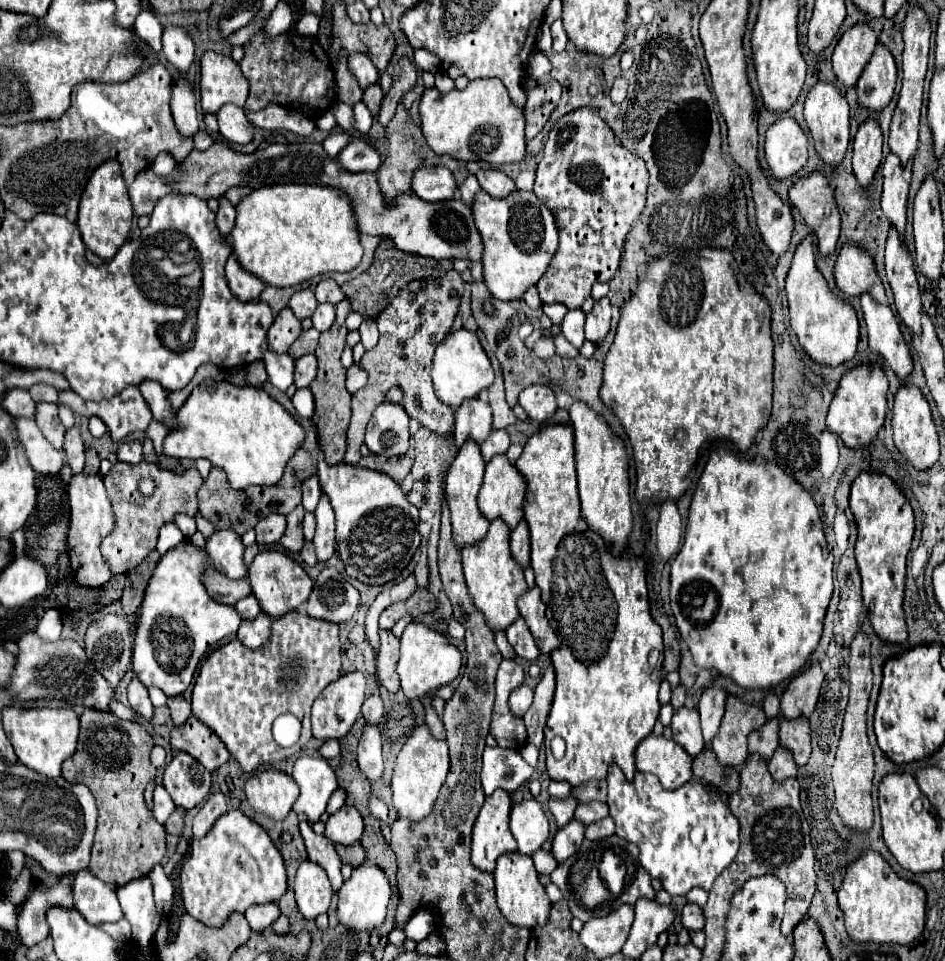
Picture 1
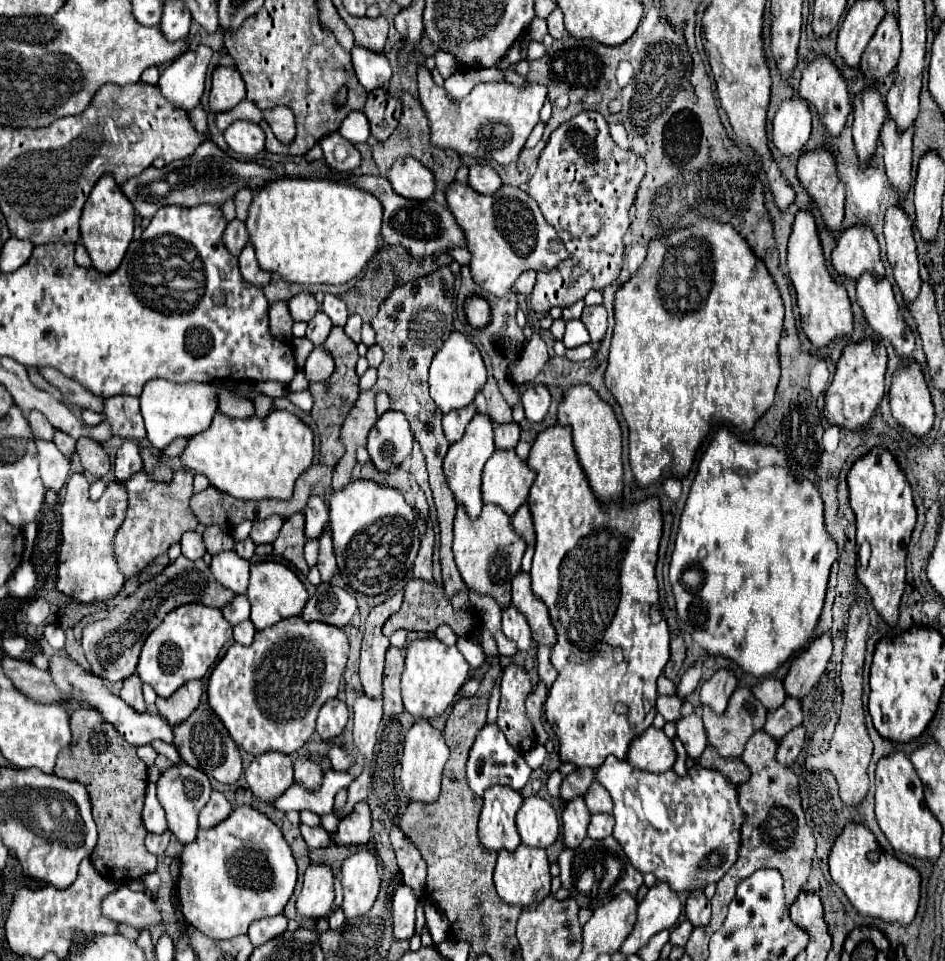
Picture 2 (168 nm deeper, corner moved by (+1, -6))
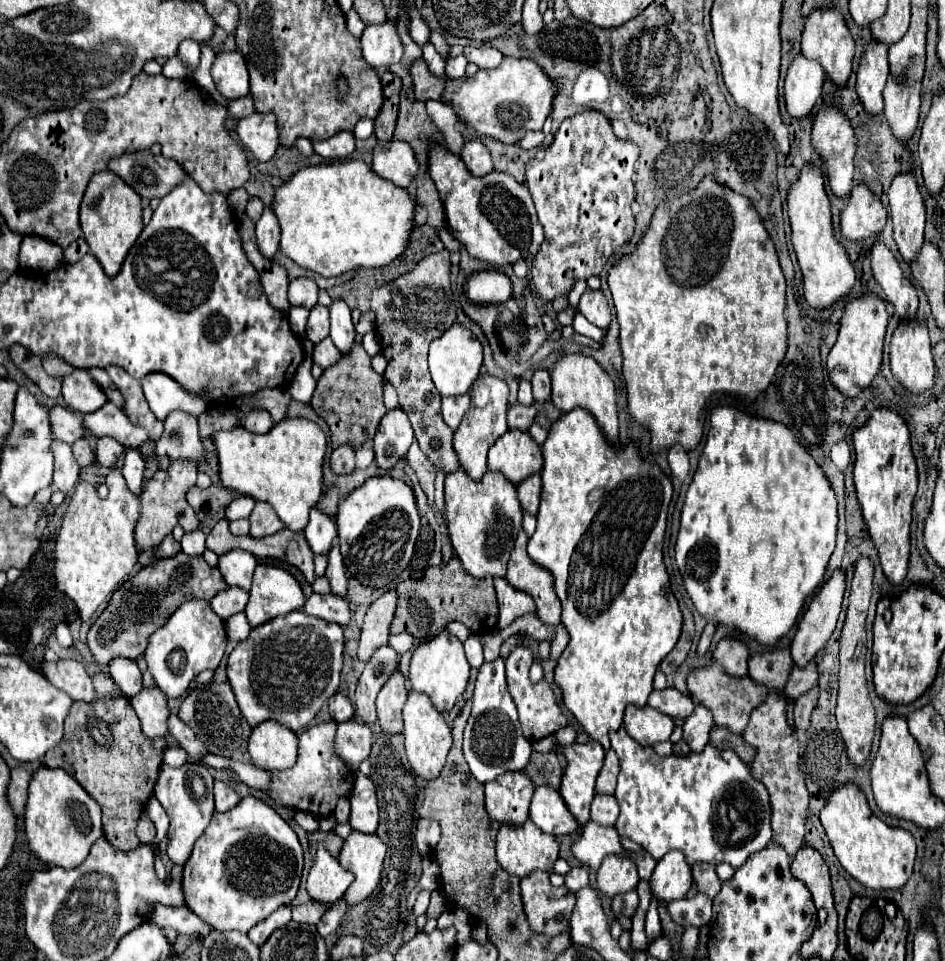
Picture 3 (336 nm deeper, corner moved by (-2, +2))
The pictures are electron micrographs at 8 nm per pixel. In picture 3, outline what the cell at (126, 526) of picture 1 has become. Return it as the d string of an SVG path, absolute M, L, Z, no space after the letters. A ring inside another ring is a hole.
M171 461L171 467L167 471L157 471L149 481L145 481L143 491L139 495L141 501L141 515L135 525L135 545L139 551L149 551L157 547L177 525L181 525L185 531L195 531L199 527L199 521L187 503L185 495L195 485L197 469L191 461Z

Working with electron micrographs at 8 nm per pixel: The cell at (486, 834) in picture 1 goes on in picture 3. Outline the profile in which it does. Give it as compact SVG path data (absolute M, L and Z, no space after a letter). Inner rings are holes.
M503 773L501 777L497 777L497 781L485 783L485 807L489 819L497 821L499 825L509 823L513 827L521 827L529 815L531 795L533 795L533 785L525 773Z

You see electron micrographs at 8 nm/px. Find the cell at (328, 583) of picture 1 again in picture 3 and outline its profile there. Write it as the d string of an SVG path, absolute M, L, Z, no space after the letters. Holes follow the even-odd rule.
M313 593L307 601L305 601L305 613L321 617L325 621L333 621L339 625L347 625L351 619L351 609L349 609L349 601L345 597L339 597L335 593Z

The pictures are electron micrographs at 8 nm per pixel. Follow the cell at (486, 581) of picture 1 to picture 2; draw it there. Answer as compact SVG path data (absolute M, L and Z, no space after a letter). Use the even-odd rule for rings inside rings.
M456 505L454 561L464 583L472 591L494 597L500 603L500 607L510 605L510 583L520 569L524 549L526 543L518 537L518 533L514 533L510 517L502 509L498 509L498 505L482 505L482 513L474 521L466 517L466 509L462 509L462 505Z

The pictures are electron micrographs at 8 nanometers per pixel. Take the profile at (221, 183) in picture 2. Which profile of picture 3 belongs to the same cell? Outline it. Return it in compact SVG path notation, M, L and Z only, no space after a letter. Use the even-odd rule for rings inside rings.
M143 151L113 159L109 169L117 173L129 187L133 187L143 199L161 199L189 177L181 163Z

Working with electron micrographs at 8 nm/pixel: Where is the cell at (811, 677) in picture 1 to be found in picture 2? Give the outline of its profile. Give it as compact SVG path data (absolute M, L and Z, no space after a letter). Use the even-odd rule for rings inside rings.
M822 633L820 637L814 637L812 643L798 653L798 657L792 661L790 671L784 679L784 689L788 695L802 699L810 693L810 689L818 683L820 675L826 669L826 663L832 655L832 637L830 633Z

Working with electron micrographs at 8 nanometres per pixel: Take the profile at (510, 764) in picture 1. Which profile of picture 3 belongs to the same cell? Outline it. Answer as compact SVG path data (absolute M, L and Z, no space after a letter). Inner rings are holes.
M499 657L493 663L483 663L475 683L471 717L467 721L465 737L463 737L463 755L471 769L471 775L479 783L487 783L507 771L523 771L531 759L531 753L533 747L529 741L525 741L521 733L517 709L513 705L513 699L505 683L503 659Z

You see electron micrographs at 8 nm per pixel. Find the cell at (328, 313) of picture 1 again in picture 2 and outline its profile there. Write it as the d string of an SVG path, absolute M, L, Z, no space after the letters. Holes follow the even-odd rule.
M318 311L310 321L308 321L308 331L306 331L306 337L314 343L314 345L322 345L328 337L332 329L332 321L326 317L324 311Z

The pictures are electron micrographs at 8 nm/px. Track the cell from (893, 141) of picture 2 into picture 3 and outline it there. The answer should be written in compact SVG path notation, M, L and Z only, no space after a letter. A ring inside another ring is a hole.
M889 77L887 87L883 91L885 119L891 127L893 137L903 145L911 141L917 129L919 93L921 93L921 83L909 85L909 89L905 89L905 85L897 85L893 77Z

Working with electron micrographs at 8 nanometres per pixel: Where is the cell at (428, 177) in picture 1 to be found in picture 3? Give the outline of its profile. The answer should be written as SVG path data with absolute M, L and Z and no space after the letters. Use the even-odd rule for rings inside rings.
M389 141L373 149L373 171L397 187L407 189L419 171L419 163L407 141Z

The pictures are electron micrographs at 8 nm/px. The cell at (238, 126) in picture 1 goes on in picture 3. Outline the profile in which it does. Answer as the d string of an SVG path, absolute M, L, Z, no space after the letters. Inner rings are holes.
M251 113L237 121L235 133L239 141L259 159L269 161L279 147L277 143L277 123L271 113Z

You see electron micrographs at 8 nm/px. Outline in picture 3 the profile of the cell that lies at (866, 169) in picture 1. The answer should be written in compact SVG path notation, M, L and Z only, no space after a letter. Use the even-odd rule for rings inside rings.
M877 41L869 43L857 71L857 95L871 117L883 111L883 89L889 77L887 49L887 45Z

